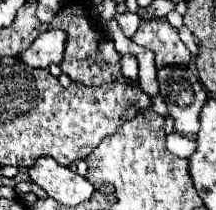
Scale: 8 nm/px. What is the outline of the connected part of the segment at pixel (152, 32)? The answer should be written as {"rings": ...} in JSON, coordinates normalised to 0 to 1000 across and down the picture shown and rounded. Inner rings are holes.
{"rings":[[[653,86],[653,124],[625,152],[625,200],[718,248],[727,324],[755,305],[875,305],[884,286],[884,248],[829,190],[819,133],[801,133],[773,95],[727,105]]]}

